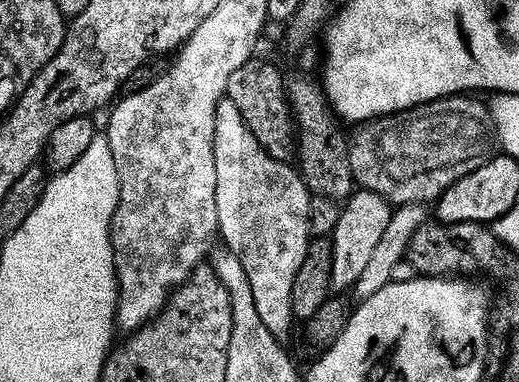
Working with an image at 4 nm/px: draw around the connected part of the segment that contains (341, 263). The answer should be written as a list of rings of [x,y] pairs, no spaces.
[[[361,188],[354,191],[351,197],[346,199],[346,202],[340,209],[338,222],[331,233],[331,259],[333,260],[333,265],[330,269],[330,284],[332,291],[345,292],[351,287],[354,287],[356,280],[358,280],[362,271],[366,268],[368,259],[370,259],[370,255],[372,255],[372,251],[376,247],[379,239],[383,237],[392,211],[393,208],[389,201],[375,191],[364,190]]]

